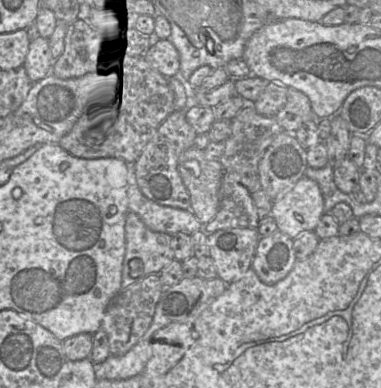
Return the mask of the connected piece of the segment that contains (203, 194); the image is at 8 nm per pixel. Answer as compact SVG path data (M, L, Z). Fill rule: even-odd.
M194 146L178 159L178 172L189 193L191 211L202 225L209 223L219 207L224 169L219 160L210 159Z

